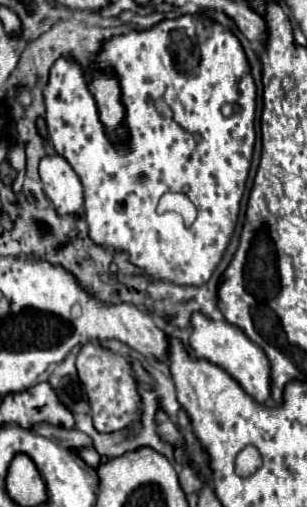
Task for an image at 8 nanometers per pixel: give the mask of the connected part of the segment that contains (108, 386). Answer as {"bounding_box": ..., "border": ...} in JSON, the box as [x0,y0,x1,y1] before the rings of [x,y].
{"bounding_box":[76,342,140,432],"border":[[[88,342],[82,346],[82,350],[78,354],[76,368],[78,368],[78,376],[86,388],[88,400],[90,400],[96,430],[112,432],[112,430],[122,430],[122,428],[130,426],[132,422],[136,422],[136,414],[138,414],[136,410],[140,404],[140,396],[136,392],[136,382],[132,376],[130,362],[122,354],[104,350],[104,348]]]}

